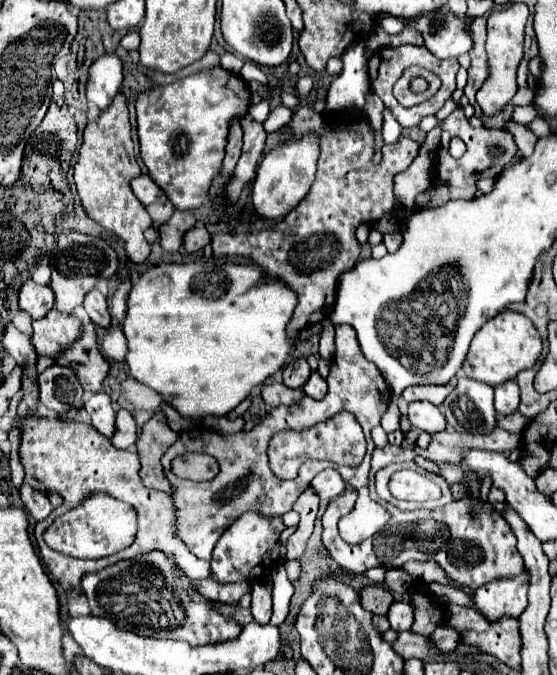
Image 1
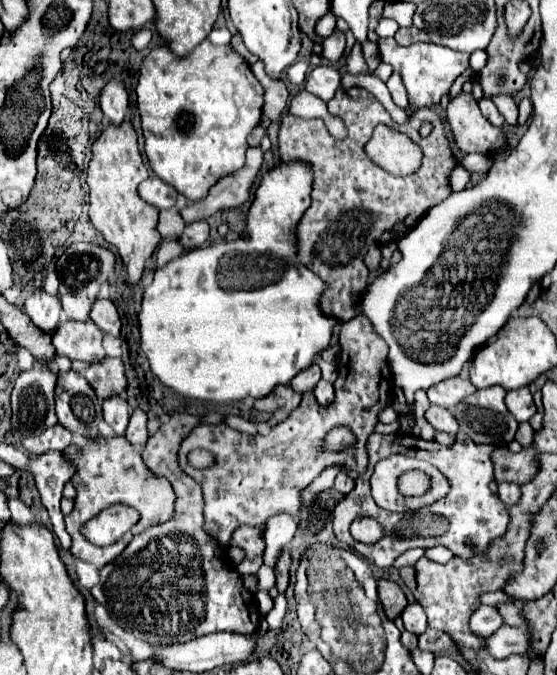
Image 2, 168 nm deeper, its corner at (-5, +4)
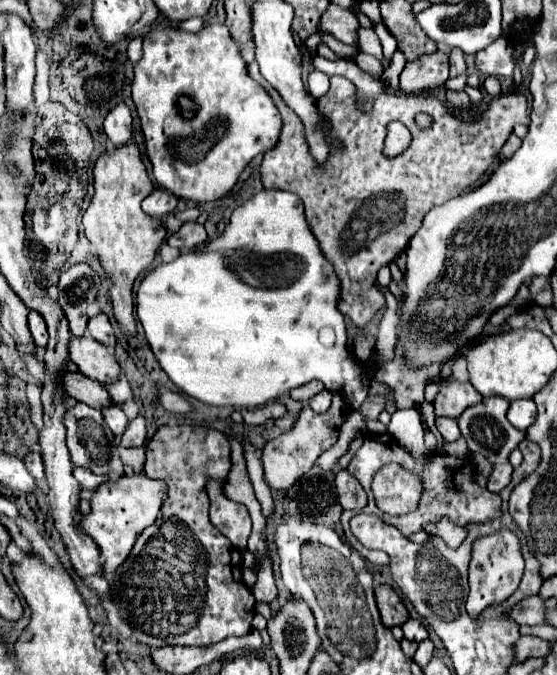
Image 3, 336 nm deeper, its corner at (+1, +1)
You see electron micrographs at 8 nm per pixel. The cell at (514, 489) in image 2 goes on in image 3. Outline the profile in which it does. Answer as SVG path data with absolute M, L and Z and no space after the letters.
M484 397L478 405L468 407L460 417L458 417L458 427L462 437L468 443L468 449L472 453L482 453L484 457L488 457L490 461L496 461L496 471L492 473L492 479L488 479L488 491L492 493L500 493L508 483L510 483L510 475L512 475L512 465L508 461L508 455L512 449L518 447L518 443L524 439L524 433L518 431L516 427L510 425L510 421L506 419L506 411L508 411L508 401L504 401L504 397Z

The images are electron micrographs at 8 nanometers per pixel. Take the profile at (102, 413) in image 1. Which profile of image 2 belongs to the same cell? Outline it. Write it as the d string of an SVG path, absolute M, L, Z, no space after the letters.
M112 396L112 398L104 400L102 410L104 410L104 420L116 430L118 436L122 436L126 426L128 426L128 420L130 420L130 408L128 408L126 398L124 396Z

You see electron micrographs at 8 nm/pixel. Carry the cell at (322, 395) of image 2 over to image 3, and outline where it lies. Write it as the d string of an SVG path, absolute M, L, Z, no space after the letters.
M322 389L320 393L316 393L316 397L310 399L308 405L310 405L316 413L324 413L324 411L328 411L330 401L332 401L332 393L330 393L328 389Z

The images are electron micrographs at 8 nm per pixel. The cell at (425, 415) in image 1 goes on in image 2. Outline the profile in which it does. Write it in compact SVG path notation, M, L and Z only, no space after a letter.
M430 406L430 410L426 412L426 418L438 432L446 432L446 434L452 434L452 436L458 432L458 422L456 422L454 414L446 408Z

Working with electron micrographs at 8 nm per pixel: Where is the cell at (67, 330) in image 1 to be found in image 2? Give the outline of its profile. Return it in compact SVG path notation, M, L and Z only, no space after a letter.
M66 322L60 324L52 334L52 344L60 356L82 362L102 362L106 352L102 348L102 330L86 322Z

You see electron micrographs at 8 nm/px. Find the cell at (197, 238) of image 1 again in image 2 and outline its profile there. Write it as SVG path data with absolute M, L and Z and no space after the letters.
M198 220L198 222L188 224L186 230L182 232L182 236L178 238L178 242L180 242L186 250L198 248L198 246L202 246L206 240L208 240L208 222L206 222L206 220Z

